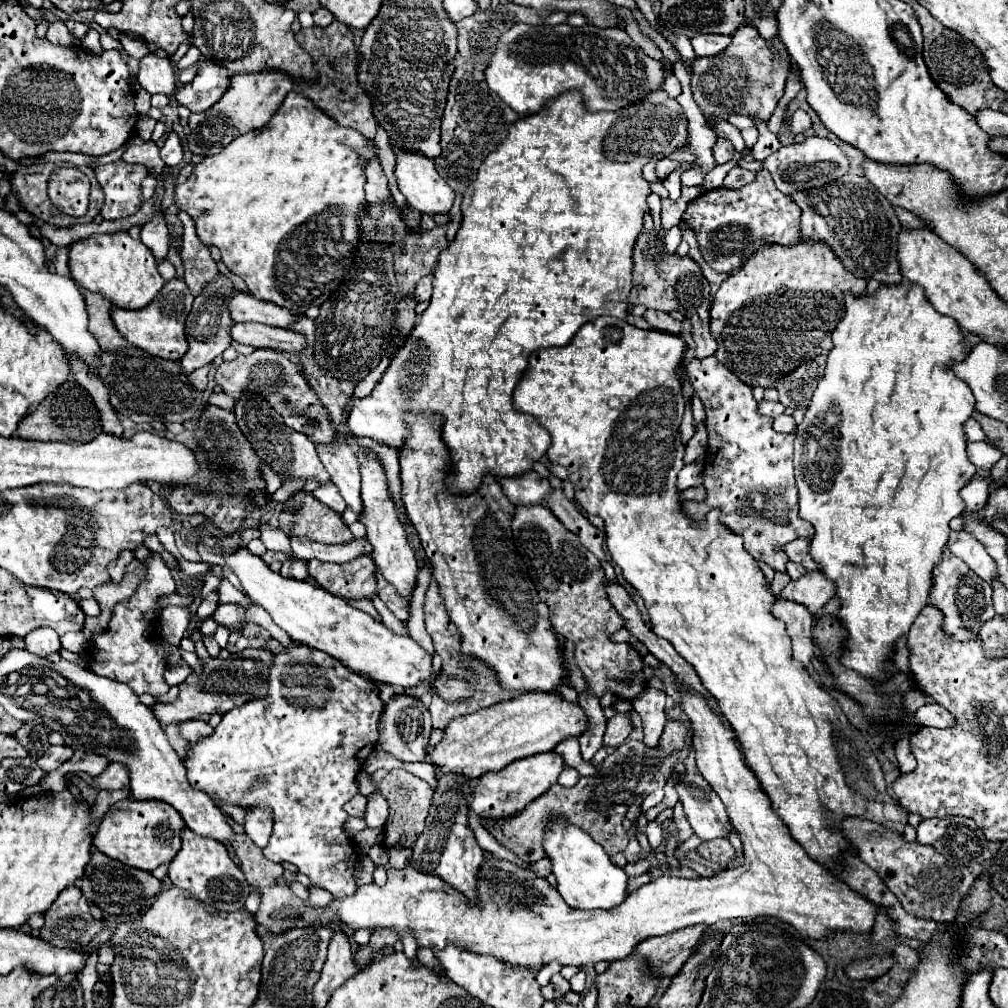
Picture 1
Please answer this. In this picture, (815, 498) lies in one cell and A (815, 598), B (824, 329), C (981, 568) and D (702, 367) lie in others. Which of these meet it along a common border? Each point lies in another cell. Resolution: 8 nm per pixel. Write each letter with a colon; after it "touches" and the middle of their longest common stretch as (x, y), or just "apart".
A: touches (829, 579)
B: touches (842, 317)
C: touches (948, 538)
D: touches (797, 490)

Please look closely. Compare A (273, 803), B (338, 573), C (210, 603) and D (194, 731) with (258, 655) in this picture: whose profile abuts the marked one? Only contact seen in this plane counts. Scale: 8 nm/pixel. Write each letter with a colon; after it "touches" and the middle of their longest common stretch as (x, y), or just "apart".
A: touches (260, 697)
B: apart
C: apart
D: touches (193, 718)

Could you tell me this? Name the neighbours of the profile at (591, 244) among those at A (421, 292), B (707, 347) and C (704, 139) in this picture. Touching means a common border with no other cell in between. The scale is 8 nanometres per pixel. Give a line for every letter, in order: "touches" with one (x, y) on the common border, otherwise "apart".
A: touches (432, 287)
B: touches (632, 269)
C: touches (686, 120)

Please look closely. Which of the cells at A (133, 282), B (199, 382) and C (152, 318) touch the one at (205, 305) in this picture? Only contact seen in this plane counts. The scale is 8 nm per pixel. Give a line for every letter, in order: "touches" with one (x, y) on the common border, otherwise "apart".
A: apart
B: touches (200, 367)
C: touches (185, 330)

